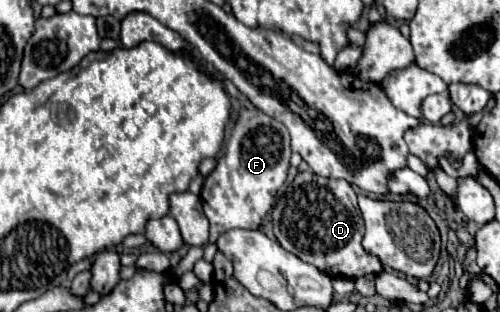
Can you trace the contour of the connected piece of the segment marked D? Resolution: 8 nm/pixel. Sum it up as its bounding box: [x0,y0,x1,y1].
[273,172,379,278]

